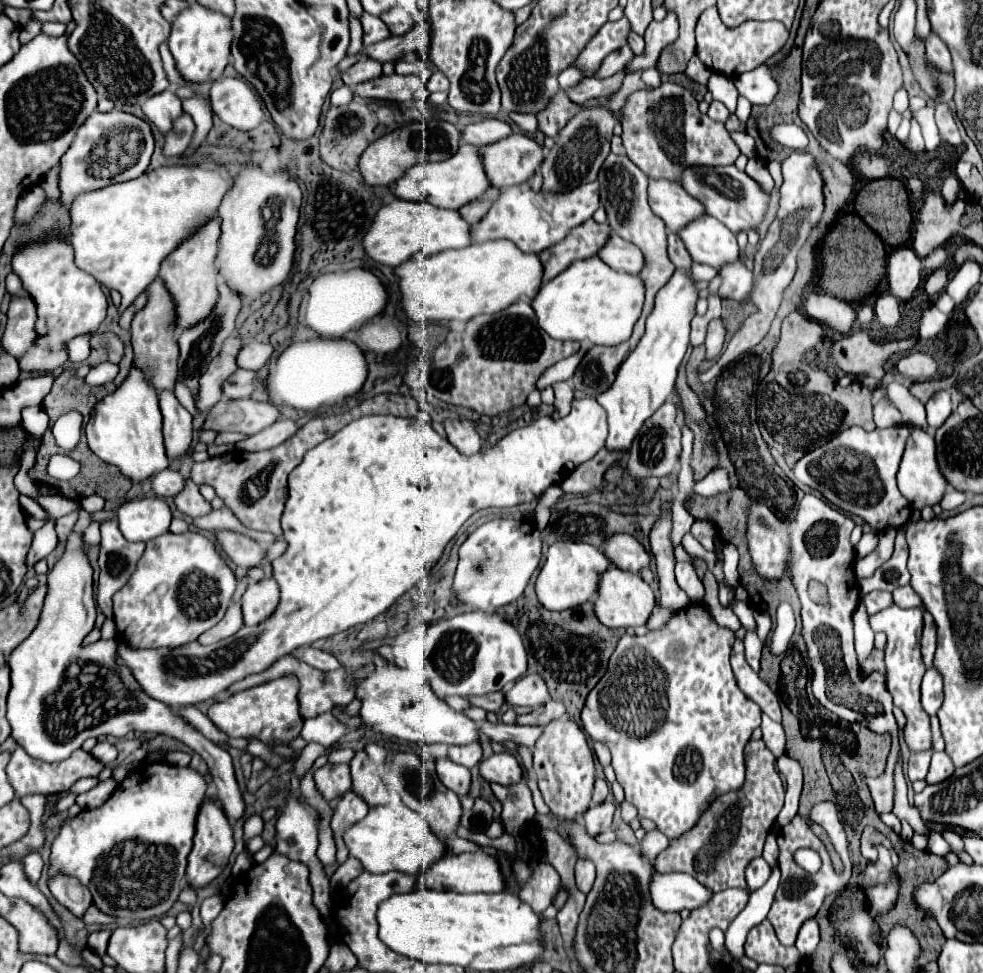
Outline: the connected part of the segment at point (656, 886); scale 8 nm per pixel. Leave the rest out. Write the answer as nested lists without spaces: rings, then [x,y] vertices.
[[[671,872],[651,876],[651,904],[661,912],[679,912],[683,908],[695,910],[711,898],[711,892],[693,876]]]

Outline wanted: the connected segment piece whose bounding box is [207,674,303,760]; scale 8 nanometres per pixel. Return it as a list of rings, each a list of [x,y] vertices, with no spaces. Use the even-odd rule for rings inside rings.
[[[285,674],[283,678],[275,678],[271,682],[255,686],[251,690],[237,692],[233,696],[229,696],[225,702],[215,702],[209,708],[207,716],[229,738],[249,738],[249,736],[253,736],[253,738],[261,740],[263,744],[271,746],[281,756],[297,760],[299,754],[293,752],[289,746],[285,746],[285,742],[299,736],[301,728],[303,728],[303,718],[299,714],[297,694],[299,694],[297,676]],[[295,726],[297,726],[297,734],[295,734]],[[273,742],[281,742],[281,746],[273,746]]]

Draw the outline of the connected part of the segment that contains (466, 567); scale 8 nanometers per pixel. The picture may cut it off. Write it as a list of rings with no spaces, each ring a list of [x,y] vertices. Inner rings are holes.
[[[495,518],[467,536],[459,548],[459,564],[453,578],[453,596],[461,604],[489,612],[517,600],[541,560],[541,538],[533,520]]]

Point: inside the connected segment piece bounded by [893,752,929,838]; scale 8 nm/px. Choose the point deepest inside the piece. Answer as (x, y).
(902, 808)

